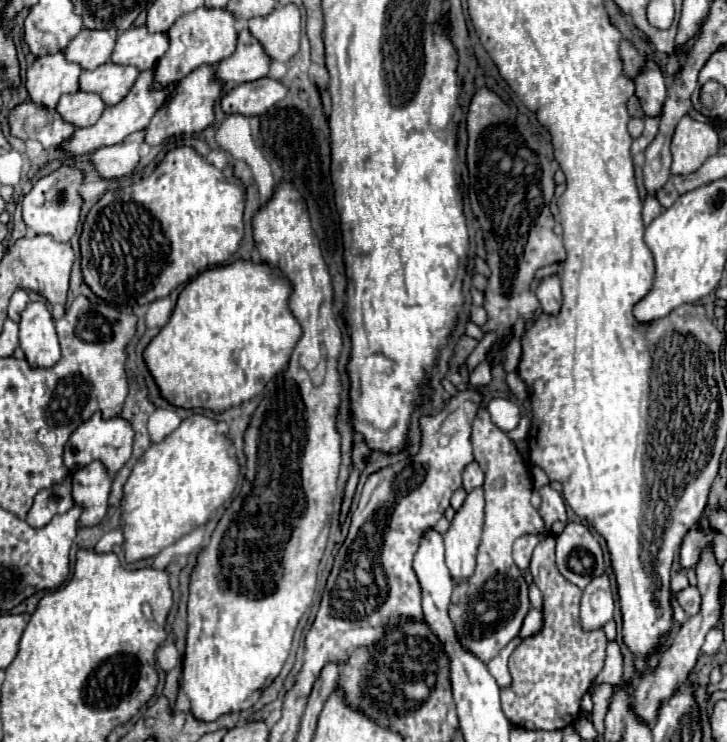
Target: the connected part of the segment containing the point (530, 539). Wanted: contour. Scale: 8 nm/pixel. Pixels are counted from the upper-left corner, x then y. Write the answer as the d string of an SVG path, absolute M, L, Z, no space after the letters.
M522 536L514 542L514 562L518 564L518 568L526 570L528 564L530 564L530 556L532 556L532 550L534 546L538 544L542 536Z

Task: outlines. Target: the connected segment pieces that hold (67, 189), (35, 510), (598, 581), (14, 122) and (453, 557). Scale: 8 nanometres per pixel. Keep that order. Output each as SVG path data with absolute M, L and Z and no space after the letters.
M62 166L50 176L40 178L22 200L22 216L26 226L34 234L50 234L56 242L68 242L74 236L80 222L78 220L82 208L82 198L78 196L80 184L82 184L82 172L72 166Z
M68 478L62 484L54 484L42 492L38 492L38 496L34 498L34 504L26 516L26 522L30 526L42 528L52 520L52 516L64 514L72 506L74 506L72 486L70 486L70 478Z
M608 574L594 578L586 588L580 604L580 618L586 630L602 628L614 614L614 596Z
M22 102L8 114L12 136L20 140L38 140L44 148L56 148L74 134L74 126L64 122L56 110L34 102Z
M474 488L472 492L468 492L464 504L450 520L450 528L444 532L448 568L454 580L464 580L474 574L482 524L484 492L482 488Z

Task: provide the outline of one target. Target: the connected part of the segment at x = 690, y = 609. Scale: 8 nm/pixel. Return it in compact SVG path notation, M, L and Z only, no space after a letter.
M688 586L686 590L678 592L678 602L680 602L680 606L686 610L688 616L698 614L698 610L700 610L700 602L702 602L702 598L700 598L700 590L698 590L696 586Z

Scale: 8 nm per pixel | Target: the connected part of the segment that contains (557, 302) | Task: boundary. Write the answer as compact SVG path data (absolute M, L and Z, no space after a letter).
M548 276L542 280L542 284L536 288L536 296L540 300L544 314L558 314L562 306L562 294L560 294L560 278Z

